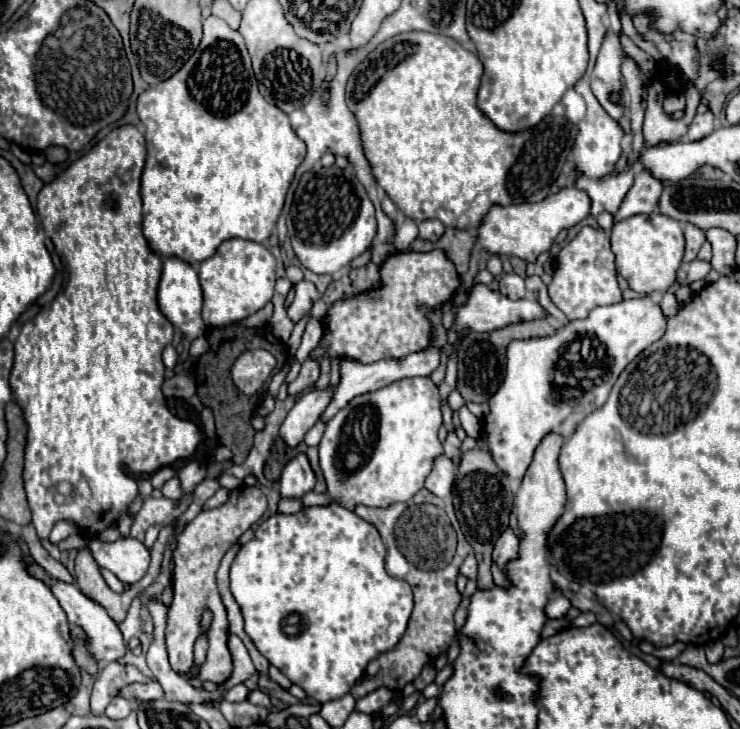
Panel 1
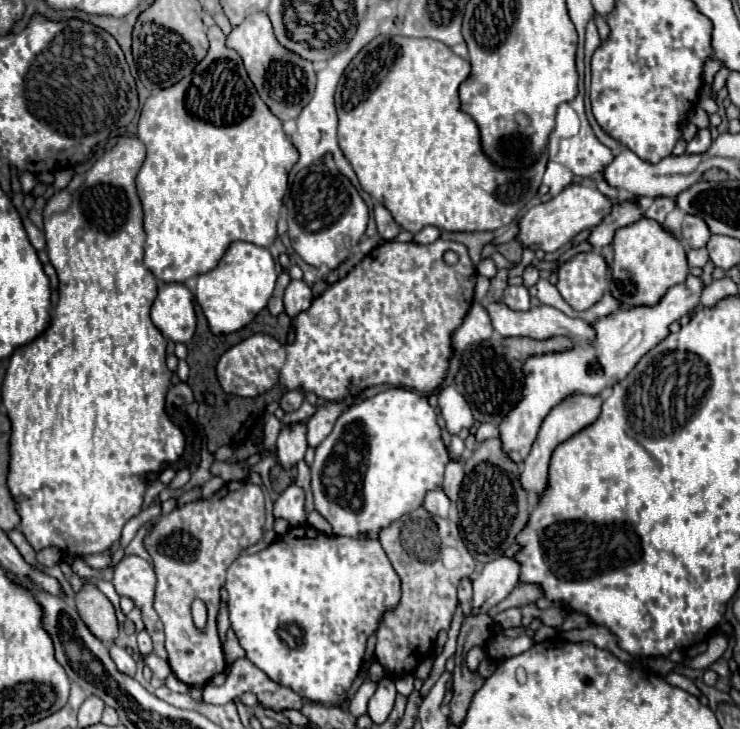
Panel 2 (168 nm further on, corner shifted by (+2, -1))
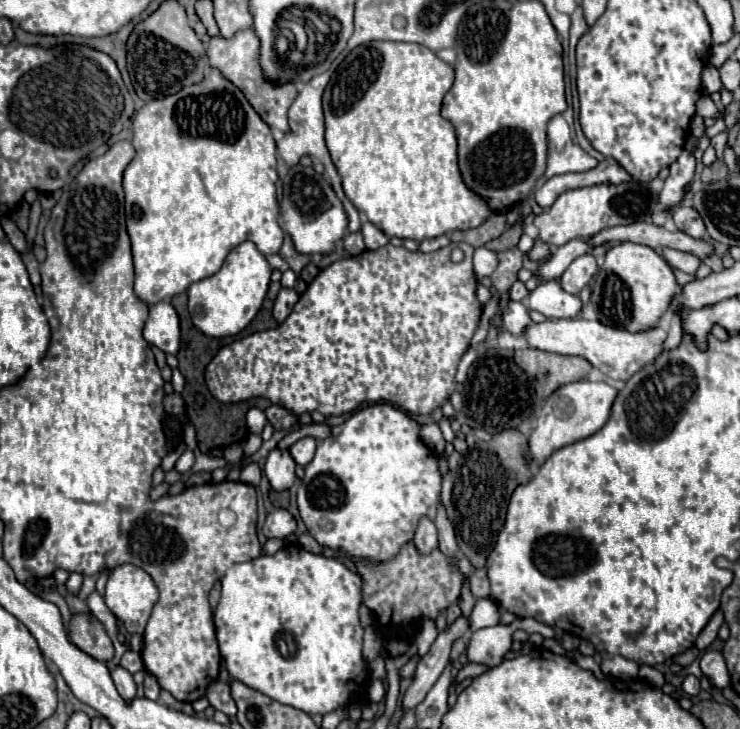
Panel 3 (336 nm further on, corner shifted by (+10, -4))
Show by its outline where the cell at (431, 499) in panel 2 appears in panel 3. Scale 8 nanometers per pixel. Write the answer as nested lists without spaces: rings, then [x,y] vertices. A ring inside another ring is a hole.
[[[422,519],[418,529],[416,529],[416,535],[414,535],[414,545],[416,545],[416,551],[422,553],[422,555],[428,555],[430,551],[434,551],[438,547],[438,533],[436,533],[436,525],[430,521],[430,519]]]

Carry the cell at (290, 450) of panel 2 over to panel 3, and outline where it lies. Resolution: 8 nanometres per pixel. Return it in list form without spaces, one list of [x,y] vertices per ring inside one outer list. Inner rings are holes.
[[[280,449],[270,451],[266,465],[264,465],[264,473],[274,491],[284,491],[284,489],[292,487],[292,483],[296,479],[294,467],[296,467],[296,463],[288,451],[280,451]]]

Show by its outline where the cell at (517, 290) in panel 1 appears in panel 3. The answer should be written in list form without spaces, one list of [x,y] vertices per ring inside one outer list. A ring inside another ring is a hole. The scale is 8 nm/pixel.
[[[518,301],[508,303],[508,307],[504,309],[504,315],[502,315],[502,321],[504,321],[504,329],[510,331],[512,335],[524,335],[524,329],[532,323],[528,309]]]

